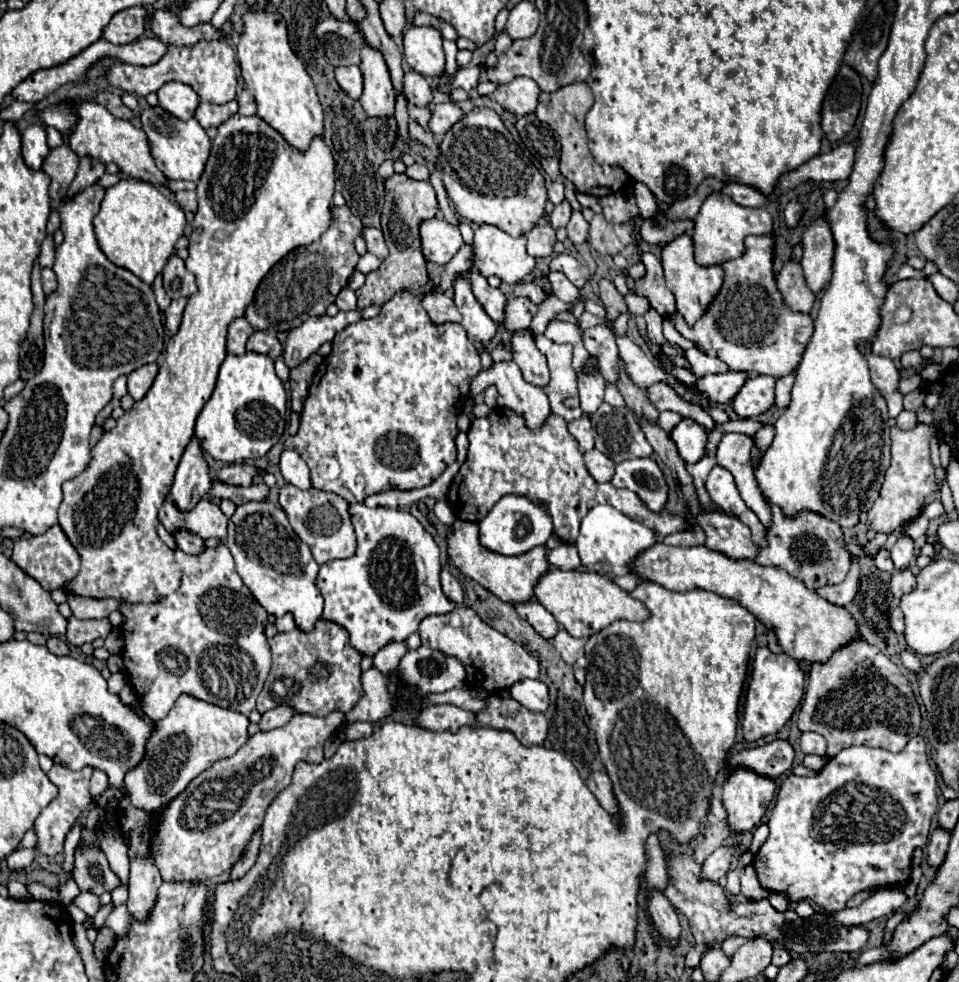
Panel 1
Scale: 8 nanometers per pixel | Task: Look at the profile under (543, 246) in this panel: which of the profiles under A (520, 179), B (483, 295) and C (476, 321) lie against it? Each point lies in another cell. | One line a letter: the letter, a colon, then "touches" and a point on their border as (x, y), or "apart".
A: touches (532, 226)
B: apart
C: apart

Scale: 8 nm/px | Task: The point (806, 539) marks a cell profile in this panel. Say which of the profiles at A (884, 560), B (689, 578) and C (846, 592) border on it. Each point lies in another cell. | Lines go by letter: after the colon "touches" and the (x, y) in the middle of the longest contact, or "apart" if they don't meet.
A: apart
B: touches (788, 573)
C: touches (841, 581)

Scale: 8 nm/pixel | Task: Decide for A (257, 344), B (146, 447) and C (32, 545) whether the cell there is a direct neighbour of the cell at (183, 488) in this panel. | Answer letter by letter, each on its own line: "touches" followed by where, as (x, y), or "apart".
A: apart
B: touches (177, 465)
C: apart

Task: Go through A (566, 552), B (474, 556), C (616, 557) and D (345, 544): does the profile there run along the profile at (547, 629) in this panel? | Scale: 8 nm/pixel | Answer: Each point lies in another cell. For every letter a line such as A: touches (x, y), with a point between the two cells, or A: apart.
A: apart
B: touches (523, 600)
C: apart
D: apart

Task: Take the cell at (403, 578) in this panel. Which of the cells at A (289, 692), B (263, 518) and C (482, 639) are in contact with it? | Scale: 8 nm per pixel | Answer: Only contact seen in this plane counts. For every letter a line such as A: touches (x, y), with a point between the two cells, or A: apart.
A: touches (333, 621)
B: touches (320, 591)
C: touches (439, 613)

